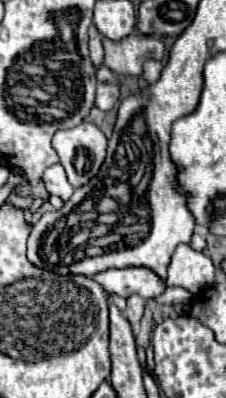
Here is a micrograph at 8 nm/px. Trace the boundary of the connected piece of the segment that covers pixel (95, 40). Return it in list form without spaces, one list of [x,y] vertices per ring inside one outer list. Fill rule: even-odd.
[[[95,25],[89,27],[89,51],[91,51],[91,61],[95,67],[101,65],[103,61],[103,47],[101,47],[101,35]]]

